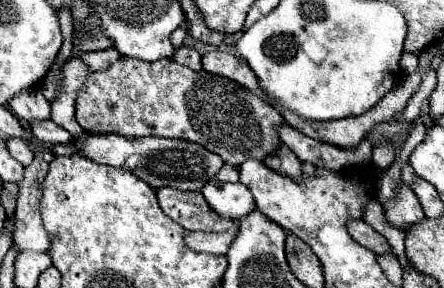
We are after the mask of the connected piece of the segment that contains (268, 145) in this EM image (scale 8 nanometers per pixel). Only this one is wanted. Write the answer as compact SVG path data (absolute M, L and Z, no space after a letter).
M120 57L108 69L88 75L82 89L76 95L76 121L90 135L108 135L108 133L124 137L158 135L158 137L192 141L220 155L224 163L234 167L240 167L240 163L248 159L264 161L268 155L274 155L282 145L278 127L284 123L276 107L272 107L262 97L254 95L250 89L242 87L232 79L212 75L206 71L196 73L190 67L178 65L174 59L144 63L128 57Z

